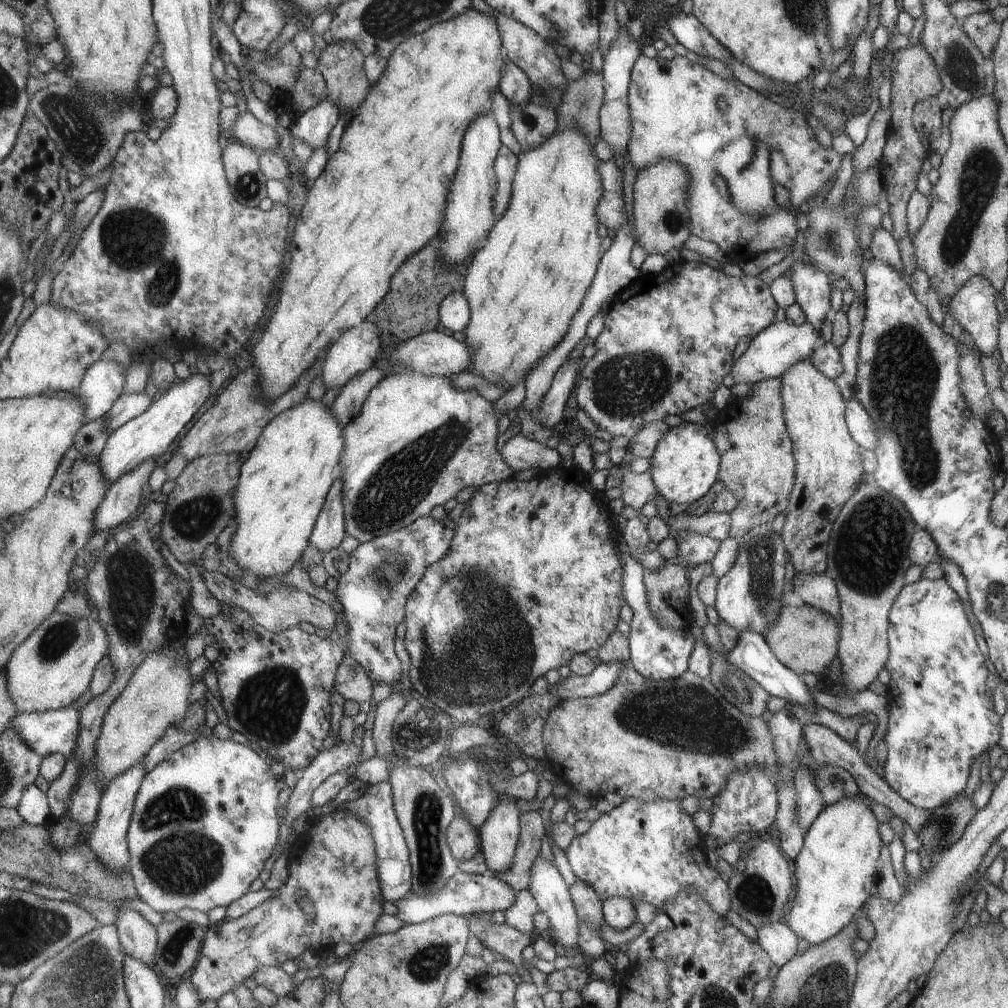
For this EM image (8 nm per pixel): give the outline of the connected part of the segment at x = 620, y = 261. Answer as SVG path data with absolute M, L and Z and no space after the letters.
M625 226L625 230L619 230L619 232L617 232L613 244L607 248L607 252L603 252L603 256L601 256L601 260L599 260L599 266L597 266L597 272L595 272L595 276L593 276L593 282L591 282L589 288L585 290L583 300L581 300L581 304L579 304L579 308L577 308L577 314L573 316L573 326L569 326L569 334L565 334L565 338L561 338L561 342L559 342L549 354L541 356L541 360L535 362L535 366L529 370L529 374L525 374L525 384L527 384L529 394L527 394L527 400L525 400L523 406L525 406L531 414L537 410L539 402L543 400L543 396L547 394L547 390L553 386L553 380L555 380L559 368L563 368L563 364L567 362L567 358L569 358L569 354L573 352L573 348L585 338L585 330L587 330L591 318L595 318L595 316L601 312L603 304L609 302L617 292L621 292L621 290L623 290L627 284L631 284L635 278L643 276L643 274L641 274L639 270L635 270L635 268L631 266L631 262L629 262L633 244L635 244L635 242L633 242L633 238L631 238L629 226Z

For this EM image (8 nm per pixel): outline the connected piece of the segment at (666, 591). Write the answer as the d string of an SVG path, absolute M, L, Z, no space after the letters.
M685 534L679 536L679 544L677 544L677 552L679 552L679 560L677 562L665 562L665 566L661 568L661 572L651 572L651 570L645 570L645 588L647 588L647 596L649 596L649 602L651 602L651 608L671 626L675 628L681 628L685 630L687 624L685 622L677 622L681 618L687 616L687 610L681 610L681 608L671 608L671 606L663 606L663 600L667 602L669 598L675 598L675 600L683 600L685 598L685 576L683 576L683 564L685 562L691 562L691 564L699 564L699 562L713 562L713 558L717 558L717 550L719 548L719 542L721 540L713 540L713 538L707 538L707 536L697 536L697 534Z

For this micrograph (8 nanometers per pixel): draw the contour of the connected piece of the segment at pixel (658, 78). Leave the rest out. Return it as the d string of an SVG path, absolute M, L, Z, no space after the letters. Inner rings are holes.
M639 56L631 68L627 86L629 112L629 144L627 154L635 170L657 162L657 158L673 158L693 172L693 236L709 240L721 248L731 264L741 258L757 258L765 250L783 244L795 244L797 230L803 230L801 206L813 200L817 190L841 174L841 154L821 146L817 134L803 124L803 118L781 108L781 102L771 102L765 94L749 90L745 84L725 72L725 66L713 56L699 56L697 64L685 56L669 60ZM737 138L749 138L755 146L763 144L771 152L781 152L789 182L785 204L775 204L771 214L757 216L739 210L731 198L719 194L715 186L717 152L723 152Z

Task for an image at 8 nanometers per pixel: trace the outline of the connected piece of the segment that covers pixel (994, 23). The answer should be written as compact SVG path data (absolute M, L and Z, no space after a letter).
M983 12L983 14L971 14L961 22L961 28L965 30L967 38L977 46L977 50L981 52L983 60L989 62L989 68L993 64L993 46L997 44L999 36L1001 36L1001 28L1003 22L995 20L991 12Z

